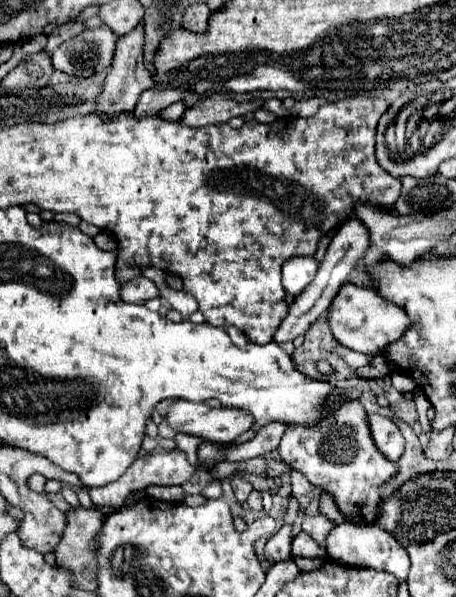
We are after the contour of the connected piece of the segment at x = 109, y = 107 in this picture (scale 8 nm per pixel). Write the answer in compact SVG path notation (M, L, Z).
M142 23L134 27L134 31L118 37L116 41L116 51L114 51L114 61L110 65L110 71L104 79L102 93L96 97L96 113L106 115L106 119L116 119L120 113L132 113L134 105L140 97L142 91L154 87L152 83L152 72L144 65L144 29Z

